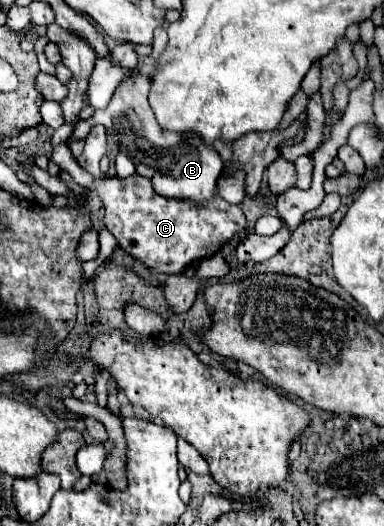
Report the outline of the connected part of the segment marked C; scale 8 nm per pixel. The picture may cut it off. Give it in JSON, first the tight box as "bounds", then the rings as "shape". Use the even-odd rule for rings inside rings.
{"bounds":[53,142,245,274],"shape":[[[67,142],[55,146],[53,162],[59,164],[61,170],[67,170],[75,182],[87,182],[105,206],[105,226],[117,238],[119,246],[145,262],[145,266],[155,268],[163,274],[179,274],[189,262],[199,262],[203,258],[219,252],[235,232],[245,228],[245,214],[239,206],[225,202],[219,194],[215,194],[207,204],[197,204],[193,198],[165,198],[159,196],[151,184],[151,180],[133,174],[127,178],[103,178],[95,180],[83,168],[77,166],[71,148]]]}

